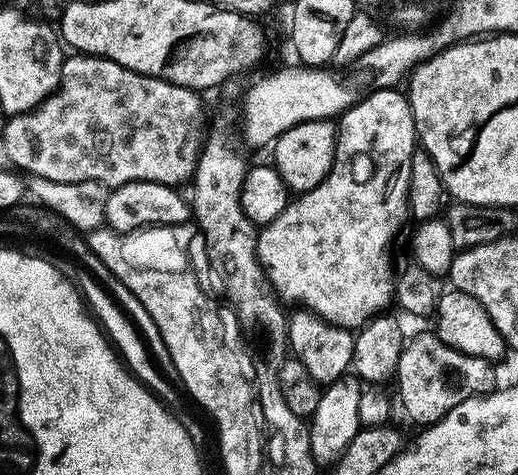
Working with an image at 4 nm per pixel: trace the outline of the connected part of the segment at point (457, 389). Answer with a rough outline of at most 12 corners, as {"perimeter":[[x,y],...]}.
{"perimeter":[[432,332],[395,374],[409,417],[428,427],[498,384],[494,362]]}

